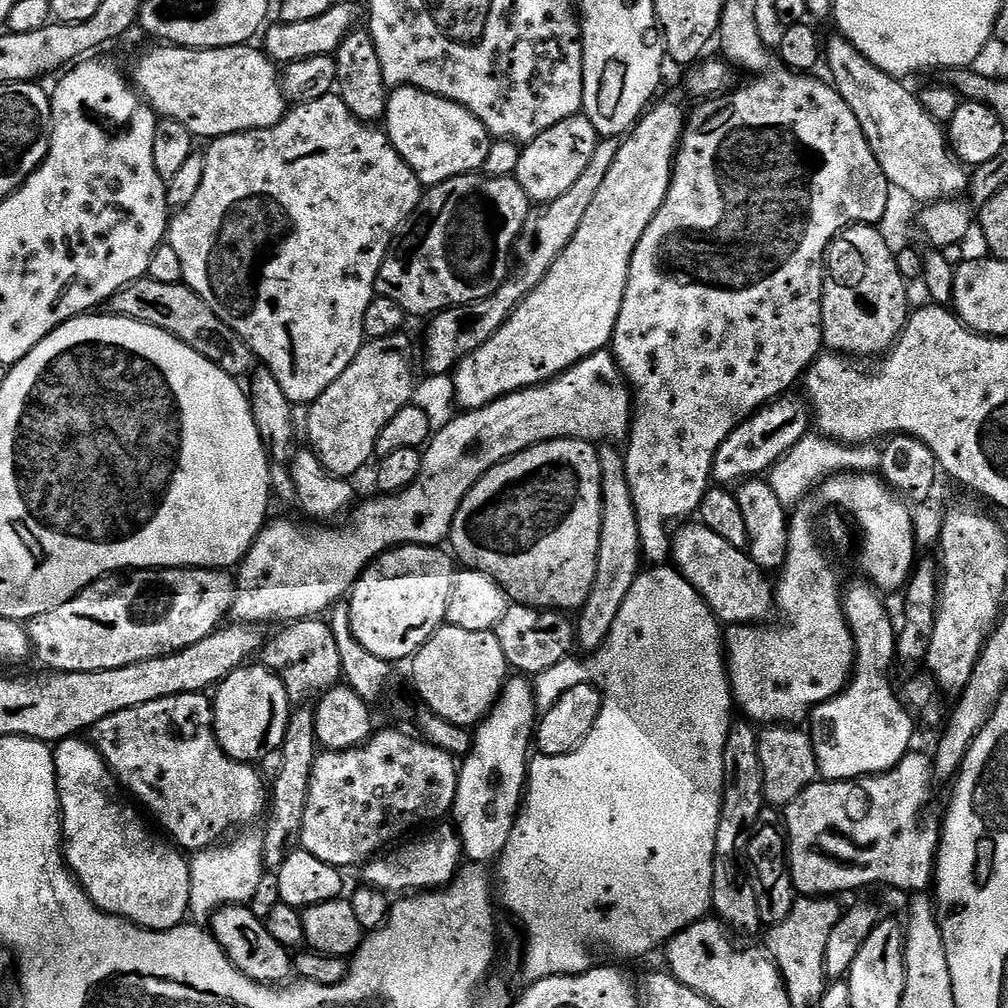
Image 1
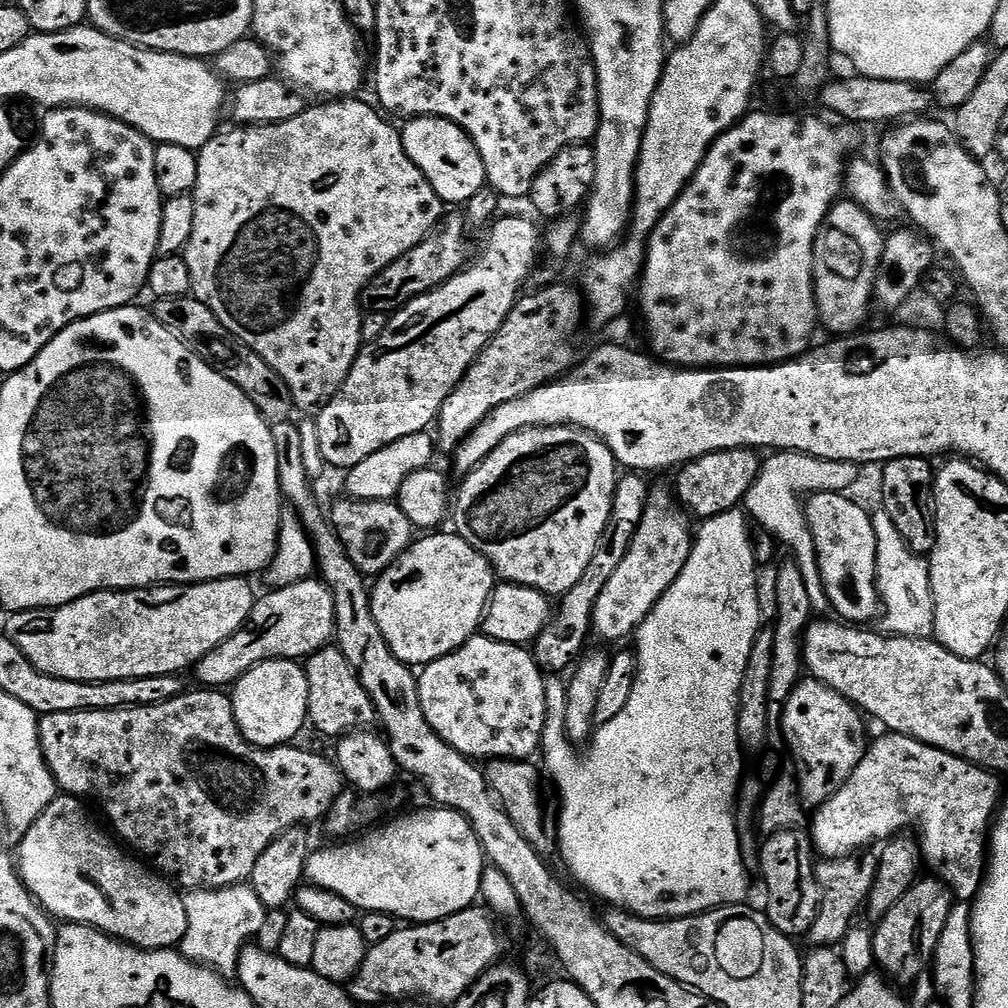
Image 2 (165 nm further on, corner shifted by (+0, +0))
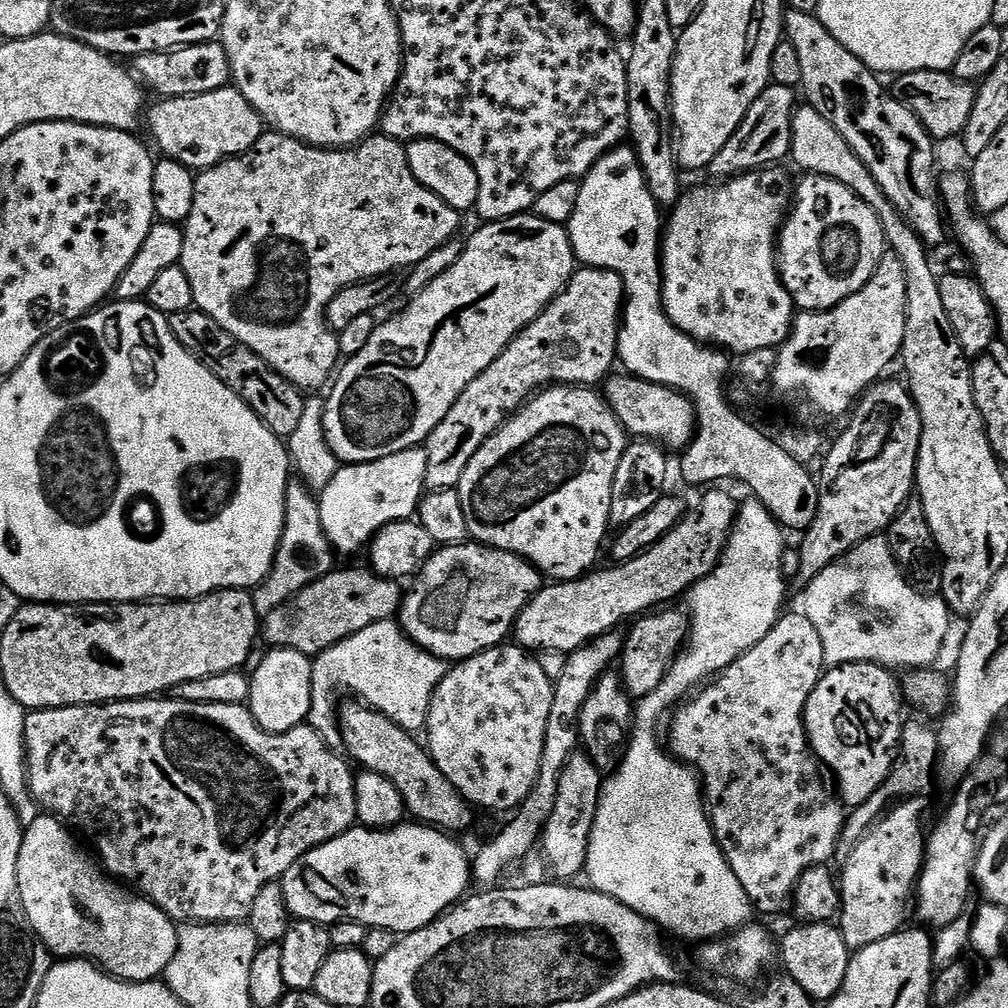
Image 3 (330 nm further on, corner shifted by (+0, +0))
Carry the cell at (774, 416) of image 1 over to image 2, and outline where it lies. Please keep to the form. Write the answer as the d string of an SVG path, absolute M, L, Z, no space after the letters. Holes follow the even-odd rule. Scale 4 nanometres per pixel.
M735 448L722 450L714 454L706 454L697 460L691 460L679 469L680 477L676 480L674 495L681 505L693 517L700 516L701 521L722 514L726 510L737 507L750 490L750 486L760 473L761 457L751 448Z

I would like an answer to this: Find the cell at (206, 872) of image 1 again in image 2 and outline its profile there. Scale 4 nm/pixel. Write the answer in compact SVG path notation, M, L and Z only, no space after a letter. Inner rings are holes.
M251 883L235 884L229 888L197 888L184 896L186 906L186 934L178 945L180 955L193 964L203 964L225 978L236 975L238 958L244 947L262 926L266 909Z

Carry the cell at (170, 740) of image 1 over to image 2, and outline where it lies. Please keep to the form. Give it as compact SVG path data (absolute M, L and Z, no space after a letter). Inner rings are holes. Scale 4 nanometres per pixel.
M188 690L185 691L183 696L176 696L170 702L162 702L154 706L50 714L49 716L39 717L42 754L48 764L48 769L52 771L52 777L56 779L57 789L61 793L83 798L88 802L97 800L100 803L101 810L104 811L105 818L112 823L113 829L111 828L111 831L133 853L139 854L145 861L150 862L155 871L163 874L184 890L229 888L235 884L245 883L251 877L254 862L258 862L258 854L262 854L262 850L266 850L266 846L278 834L282 834L288 828L309 826L308 824L314 823L315 820L323 821L328 809L331 808L342 791L340 770L329 757L327 760L324 756L315 756L314 753L307 752L304 748L296 748L297 746L259 748L250 742L246 742L246 738L242 738L242 734L236 725L231 695L220 690L199 691L192 692L192 690Z

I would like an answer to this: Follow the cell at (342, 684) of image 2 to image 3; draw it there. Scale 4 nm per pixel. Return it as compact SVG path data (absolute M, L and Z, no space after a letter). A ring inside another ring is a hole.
M355 698L339 705L340 739L342 748L353 761L360 763L365 772L377 772L390 778L402 794L407 815L413 821L441 829L449 834L460 834L472 824L469 805L454 790L454 786L438 770L427 747L415 735L386 718L377 708L369 708Z

